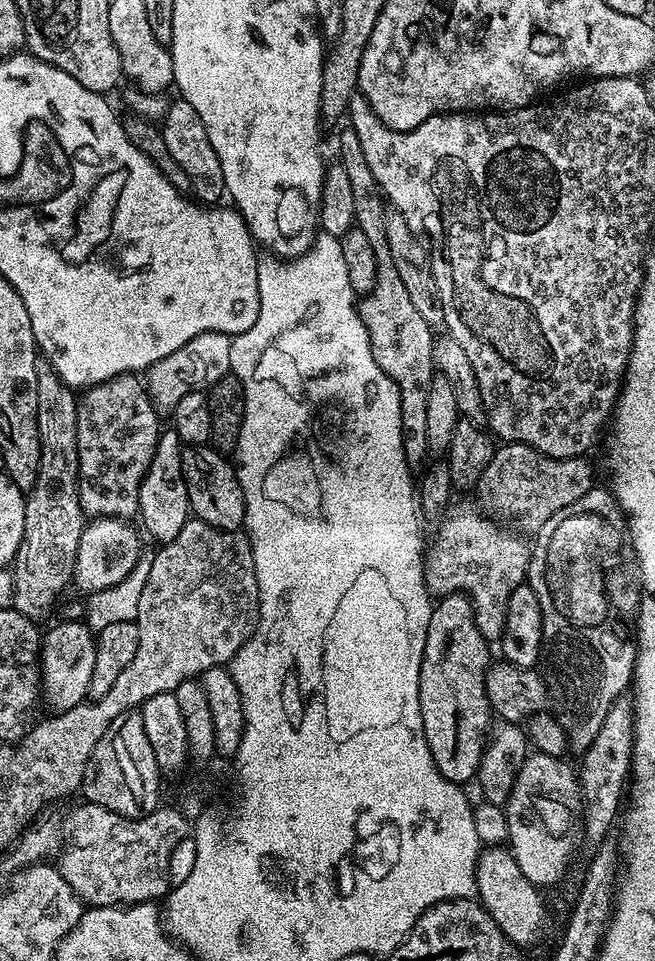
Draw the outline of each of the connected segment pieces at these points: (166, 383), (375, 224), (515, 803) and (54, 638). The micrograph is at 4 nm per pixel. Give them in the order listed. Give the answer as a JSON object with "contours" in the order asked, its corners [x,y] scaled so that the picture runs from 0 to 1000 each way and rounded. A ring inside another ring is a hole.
{"contours":[[[[316,345],[293,352],[253,373],[243,374],[223,385],[220,391],[220,400],[234,420],[243,428],[260,429],[284,410],[310,407],[328,401],[353,386],[353,363],[351,350],[342,345]]],[[[525,135],[519,142],[519,162],[516,170],[525,174],[534,184],[534,195],[540,201],[542,236],[563,248],[576,270],[576,293],[563,305],[551,307],[547,312],[550,330],[565,348],[565,360],[571,368],[571,377],[603,398],[611,407],[614,422],[614,443],[617,444],[617,476],[624,484],[635,485],[655,473],[650,456],[650,418],[653,401],[663,394],[660,360],[663,342],[638,327],[632,313],[620,298],[614,298],[614,288],[602,277],[602,268],[595,268],[595,256],[589,256],[589,235],[586,222],[589,209],[574,191],[571,181],[565,181],[565,173],[559,173],[559,160],[553,160],[553,152],[547,149],[547,139]]],[[[826,783],[808,786],[805,793],[791,801],[791,810],[779,822],[773,838],[776,848],[776,873],[779,886],[797,909],[812,920],[849,920],[861,906],[873,899],[873,890],[892,874],[892,831],[885,829],[885,813],[881,804],[853,787],[835,787]]],[[[104,645],[99,649],[85,649],[75,658],[66,659],[61,667],[61,711],[64,728],[79,736],[81,742],[99,741],[136,727],[137,706],[144,706],[144,685],[147,684],[147,664],[142,655],[133,648]]]]}

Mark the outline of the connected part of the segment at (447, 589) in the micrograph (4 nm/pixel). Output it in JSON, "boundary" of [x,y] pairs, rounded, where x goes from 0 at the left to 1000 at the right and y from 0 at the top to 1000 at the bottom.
{"boundary":[[[708,524],[685,531],[684,538],[666,549],[666,559],[652,567],[647,605],[655,617],[667,621],[692,618],[713,620],[721,626],[724,643],[730,647],[736,664],[756,668],[769,661],[773,631],[779,631],[779,618],[785,618],[792,608],[802,607],[809,566],[780,548],[762,549],[753,540],[737,532],[733,533],[725,533]]]}

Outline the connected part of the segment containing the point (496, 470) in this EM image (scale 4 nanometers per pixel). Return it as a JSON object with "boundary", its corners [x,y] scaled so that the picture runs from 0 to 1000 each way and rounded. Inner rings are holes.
{"boundary":[[[765,461],[753,469],[730,505],[730,513],[739,519],[737,528],[753,538],[771,537],[783,541],[776,543],[789,550],[802,549],[794,552],[817,556],[827,546],[840,543],[840,539],[846,539],[846,535],[852,535],[852,531],[870,527],[870,522],[882,522],[882,518],[907,506],[904,487],[895,480],[884,475],[853,479],[802,462]]]}

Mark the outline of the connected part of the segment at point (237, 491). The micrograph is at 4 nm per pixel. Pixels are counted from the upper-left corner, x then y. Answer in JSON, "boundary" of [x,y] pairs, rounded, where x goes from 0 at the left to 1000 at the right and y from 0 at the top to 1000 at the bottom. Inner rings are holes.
{"boundary":[[[287,464],[276,469],[278,493],[287,503],[287,528],[298,540],[340,554],[373,549],[373,515],[356,480],[322,464]]]}

